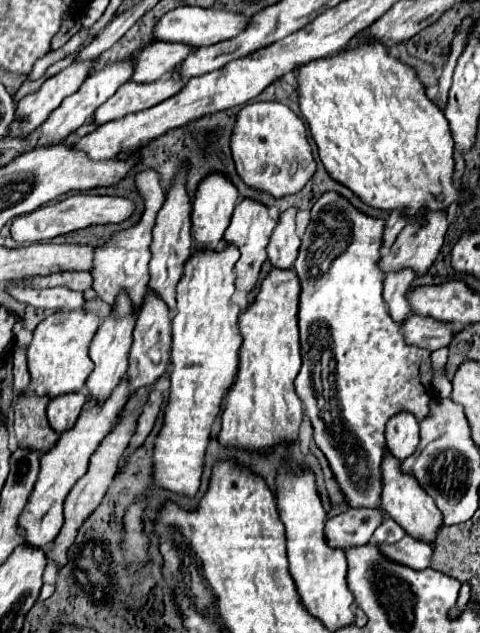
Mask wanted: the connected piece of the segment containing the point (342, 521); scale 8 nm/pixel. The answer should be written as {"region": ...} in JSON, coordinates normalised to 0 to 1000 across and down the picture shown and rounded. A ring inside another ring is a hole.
{"region":[[[727,803],[698,818],[677,825],[673,847],[690,866],[735,866],[756,863],[773,853],[781,834],[794,828],[794,809],[760,803]]]}

